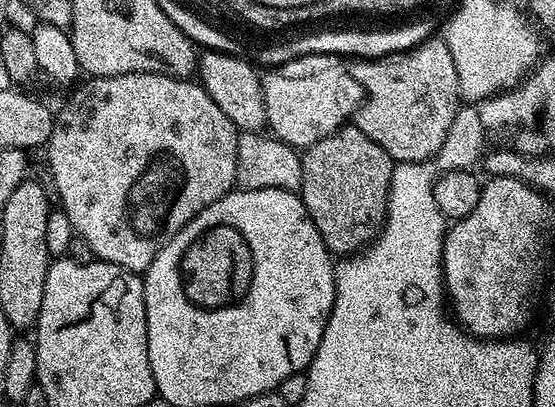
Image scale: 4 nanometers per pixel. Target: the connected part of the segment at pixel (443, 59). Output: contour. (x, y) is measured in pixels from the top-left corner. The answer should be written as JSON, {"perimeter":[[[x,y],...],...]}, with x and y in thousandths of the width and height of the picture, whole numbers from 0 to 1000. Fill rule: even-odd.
{"perimeter":[[[778,91],[732,125],[706,128],[679,143],[652,143],[634,157],[632,172],[654,226],[650,260],[640,275],[645,317],[661,327],[661,337],[668,337],[668,346],[676,346],[676,356],[688,361],[717,403],[757,405],[789,376],[827,265],[820,150],[800,93]]]}

